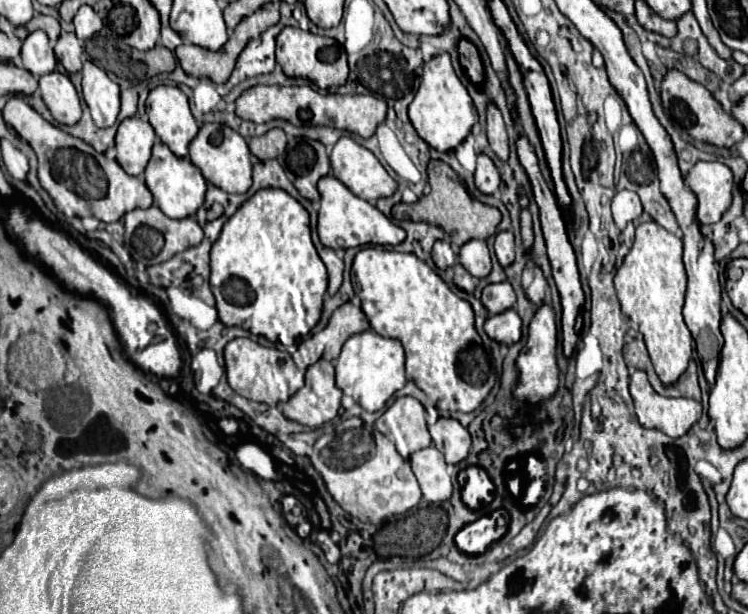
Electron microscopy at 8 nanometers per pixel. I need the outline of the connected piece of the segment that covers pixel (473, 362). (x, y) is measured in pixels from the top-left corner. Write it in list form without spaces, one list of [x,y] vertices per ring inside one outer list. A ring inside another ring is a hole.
[[[382,246],[360,249],[351,268],[351,283],[372,329],[390,339],[398,339],[406,351],[406,375],[428,395],[438,409],[470,413],[486,399],[496,383],[496,371],[474,329],[472,307],[456,297],[450,287],[414,253],[402,253]]]

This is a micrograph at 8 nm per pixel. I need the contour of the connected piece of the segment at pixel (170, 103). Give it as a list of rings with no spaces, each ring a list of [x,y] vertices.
[[[160,85],[146,99],[148,121],[156,135],[176,157],[188,155],[188,143],[198,133],[198,123],[190,113],[186,95],[176,85]]]

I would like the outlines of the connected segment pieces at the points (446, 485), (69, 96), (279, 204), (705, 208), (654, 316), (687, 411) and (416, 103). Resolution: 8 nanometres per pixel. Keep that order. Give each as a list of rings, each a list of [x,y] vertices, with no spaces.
[[[434,445],[412,453],[410,463],[426,501],[444,503],[450,499],[452,481],[450,481],[448,465],[444,461],[444,455]]]
[[[52,71],[40,77],[40,93],[50,115],[62,125],[74,125],[82,117],[80,97],[68,75]]]
[[[282,189],[256,191],[224,223],[210,251],[210,287],[224,325],[242,327],[268,341],[280,339],[284,347],[310,333],[321,318],[328,274],[312,245],[308,223],[308,211]]]
[[[698,161],[686,175],[688,187],[698,197],[698,221],[718,223],[732,205],[732,171],[720,161]]]
[[[656,221],[636,227],[636,241],[616,271],[614,287],[622,311],[638,325],[644,335],[652,365],[660,381],[674,383],[688,367],[692,357],[692,335],[684,325],[682,305],[686,293],[686,271],[682,263],[682,239],[668,233]]]
[[[632,371],[630,375],[630,395],[634,399],[634,407],[636,407],[636,413],[638,413],[638,421],[642,427],[646,429],[658,429],[662,433],[666,433],[668,437],[682,437],[686,435],[686,431],[700,419],[702,415],[702,405],[694,399],[688,399],[688,397],[662,397],[658,395],[652,385],[648,383],[646,379],[646,373],[644,371]]]
[[[440,53],[424,65],[422,83],[416,91],[414,101],[408,107],[408,115],[410,115],[410,121],[412,121],[414,129],[418,131],[418,135],[436,151],[452,151],[466,139],[472,125],[478,123],[476,107],[466,91],[466,87],[456,77],[448,53]]]

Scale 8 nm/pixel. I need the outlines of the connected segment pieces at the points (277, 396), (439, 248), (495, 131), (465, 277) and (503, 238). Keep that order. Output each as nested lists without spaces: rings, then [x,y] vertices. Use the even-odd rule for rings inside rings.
[[[232,339],[224,347],[224,361],[226,361],[226,377],[230,387],[238,395],[252,401],[278,405],[282,401],[288,401],[304,385],[302,371],[294,365],[288,351],[262,347],[252,339]]]
[[[438,240],[434,243],[432,259],[439,269],[446,269],[446,267],[457,262],[457,256],[454,254],[451,245],[444,240]]]
[[[488,105],[488,141],[490,141],[490,147],[492,151],[498,155],[498,159],[506,161],[508,155],[510,155],[510,149],[508,149],[508,135],[506,135],[506,127],[504,127],[504,119],[498,111],[496,105]]]
[[[460,263],[454,265],[454,285],[466,293],[474,293],[476,277],[472,277]]]
[[[502,231],[496,235],[494,251],[496,251],[500,265],[506,269],[514,261],[514,235],[512,235],[512,231]]]

